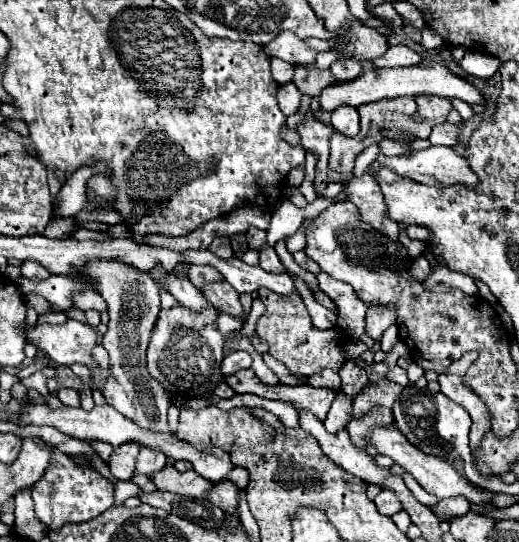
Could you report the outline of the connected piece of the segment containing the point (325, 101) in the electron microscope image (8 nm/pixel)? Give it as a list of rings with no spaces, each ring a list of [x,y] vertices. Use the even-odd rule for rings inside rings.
[[[423,59],[417,65],[411,67],[393,67],[393,69],[375,69],[369,67],[367,71],[361,73],[361,77],[349,81],[349,83],[337,83],[331,87],[325,87],[319,95],[319,107],[323,111],[333,111],[339,105],[351,105],[351,107],[359,107],[363,103],[371,103],[371,101],[379,101],[385,97],[415,97],[415,95],[439,95],[445,99],[461,99],[469,105],[487,105],[485,95],[471,85],[469,81],[457,77],[455,73],[451,73],[447,67],[443,67],[441,63]]]

